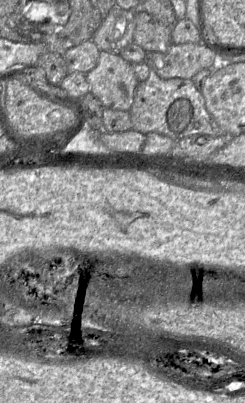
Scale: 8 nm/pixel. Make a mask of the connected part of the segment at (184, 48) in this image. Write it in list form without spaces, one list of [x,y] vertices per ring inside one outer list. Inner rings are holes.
[[[171,43],[166,51],[146,51],[144,62],[161,78],[191,79],[205,68],[215,68],[219,56],[199,43]]]

